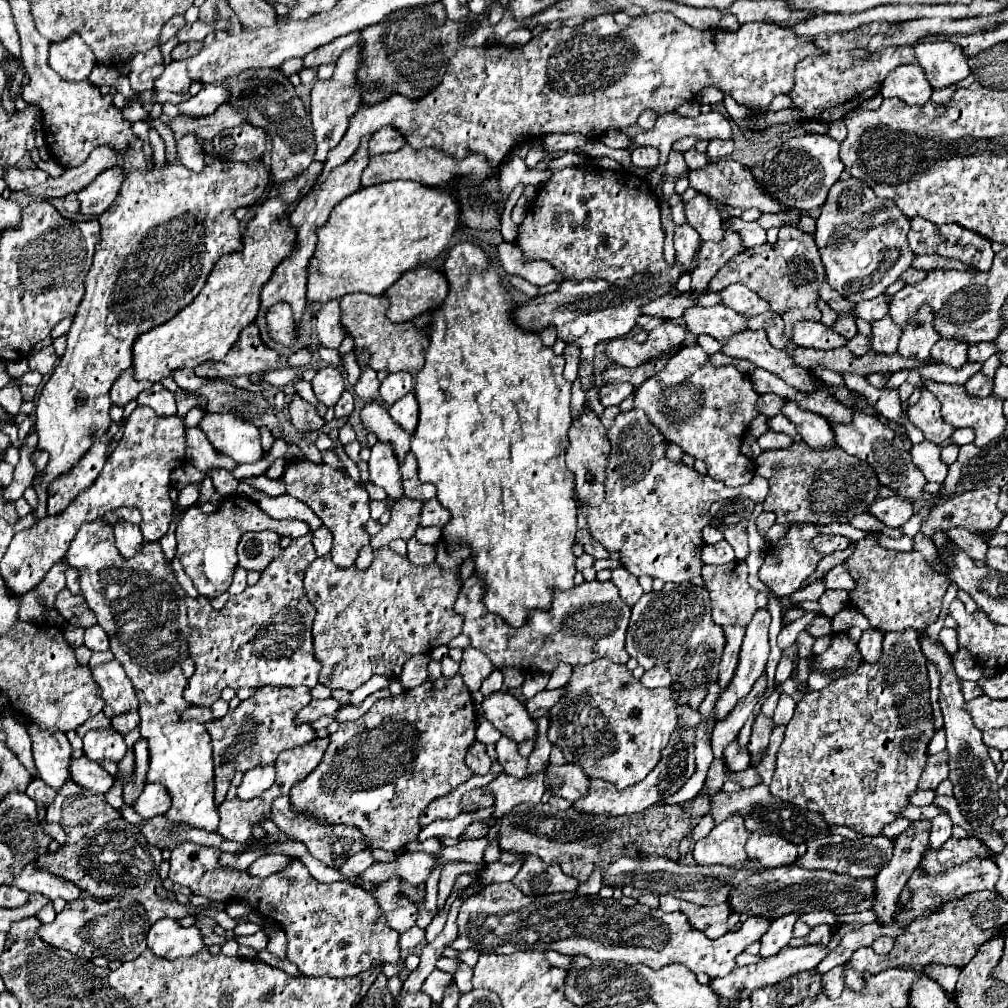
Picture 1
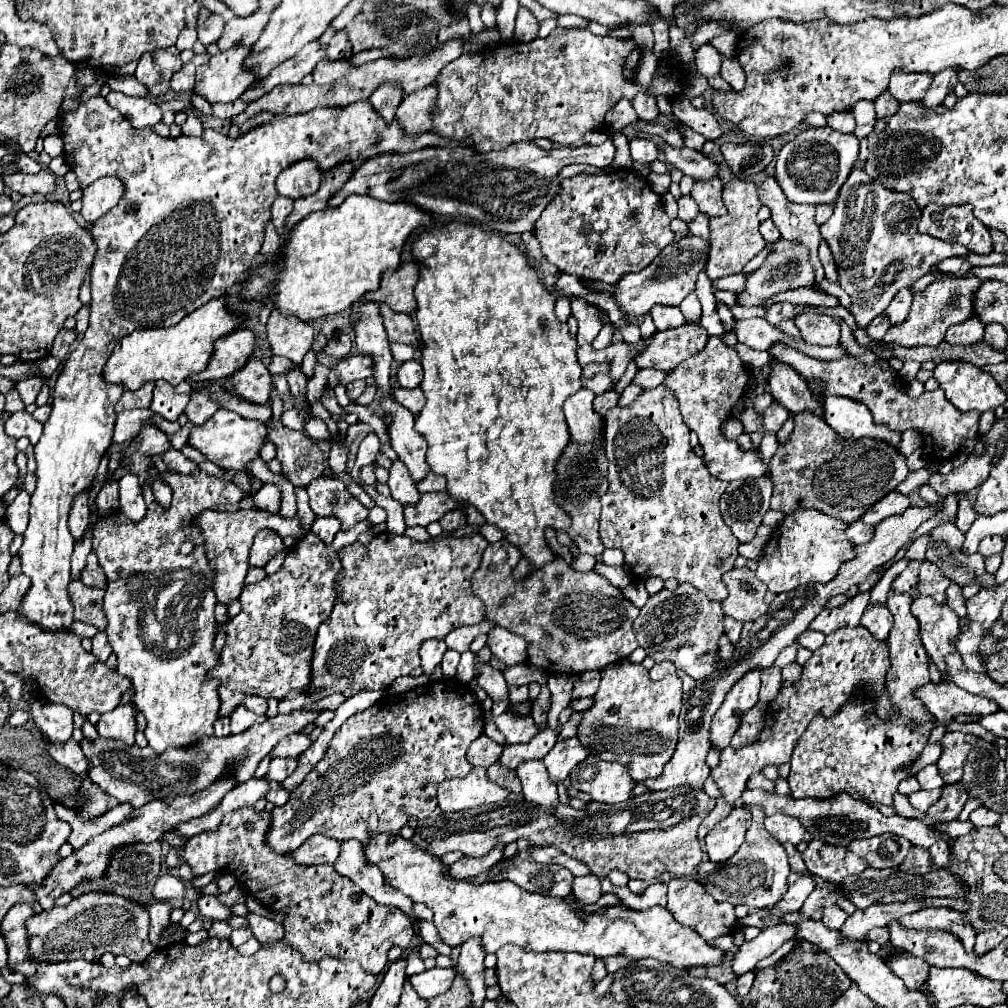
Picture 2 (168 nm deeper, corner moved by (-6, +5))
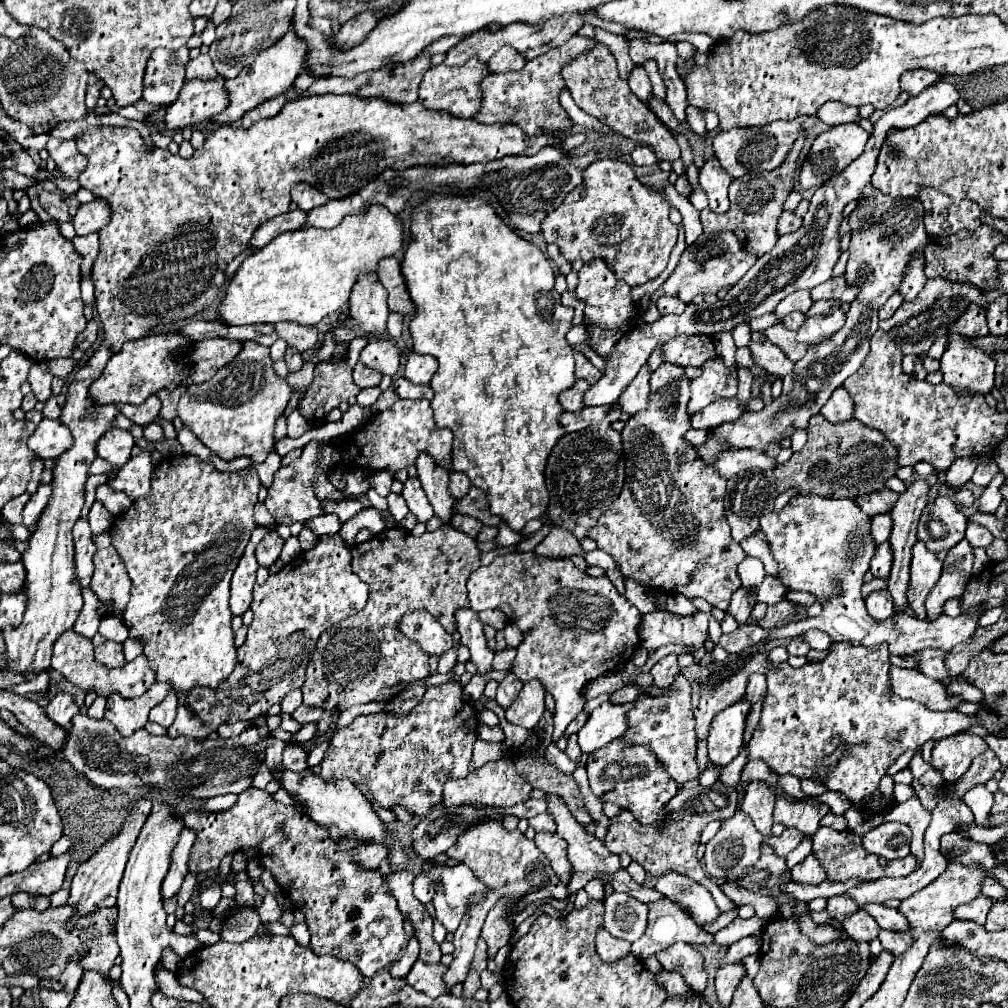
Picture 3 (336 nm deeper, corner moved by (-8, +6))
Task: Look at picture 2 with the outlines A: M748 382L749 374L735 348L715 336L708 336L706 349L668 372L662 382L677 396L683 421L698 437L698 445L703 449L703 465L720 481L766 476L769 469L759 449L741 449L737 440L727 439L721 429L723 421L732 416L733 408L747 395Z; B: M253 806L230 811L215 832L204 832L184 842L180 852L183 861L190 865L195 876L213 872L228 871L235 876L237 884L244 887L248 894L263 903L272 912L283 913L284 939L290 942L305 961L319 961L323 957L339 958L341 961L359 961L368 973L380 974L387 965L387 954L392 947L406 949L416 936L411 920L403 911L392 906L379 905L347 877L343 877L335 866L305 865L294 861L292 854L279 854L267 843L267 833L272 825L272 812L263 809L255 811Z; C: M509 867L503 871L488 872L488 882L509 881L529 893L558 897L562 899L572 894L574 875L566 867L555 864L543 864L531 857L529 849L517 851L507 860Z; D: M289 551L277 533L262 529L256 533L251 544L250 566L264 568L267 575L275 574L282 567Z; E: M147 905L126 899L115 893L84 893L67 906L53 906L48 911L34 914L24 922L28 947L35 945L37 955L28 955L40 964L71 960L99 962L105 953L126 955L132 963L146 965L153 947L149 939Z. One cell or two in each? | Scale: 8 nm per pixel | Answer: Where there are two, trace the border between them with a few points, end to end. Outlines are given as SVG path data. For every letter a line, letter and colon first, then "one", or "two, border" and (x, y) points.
A: one
B: one
C: one
D: two, border (284, 546), (264, 565), (264, 568)
E: one

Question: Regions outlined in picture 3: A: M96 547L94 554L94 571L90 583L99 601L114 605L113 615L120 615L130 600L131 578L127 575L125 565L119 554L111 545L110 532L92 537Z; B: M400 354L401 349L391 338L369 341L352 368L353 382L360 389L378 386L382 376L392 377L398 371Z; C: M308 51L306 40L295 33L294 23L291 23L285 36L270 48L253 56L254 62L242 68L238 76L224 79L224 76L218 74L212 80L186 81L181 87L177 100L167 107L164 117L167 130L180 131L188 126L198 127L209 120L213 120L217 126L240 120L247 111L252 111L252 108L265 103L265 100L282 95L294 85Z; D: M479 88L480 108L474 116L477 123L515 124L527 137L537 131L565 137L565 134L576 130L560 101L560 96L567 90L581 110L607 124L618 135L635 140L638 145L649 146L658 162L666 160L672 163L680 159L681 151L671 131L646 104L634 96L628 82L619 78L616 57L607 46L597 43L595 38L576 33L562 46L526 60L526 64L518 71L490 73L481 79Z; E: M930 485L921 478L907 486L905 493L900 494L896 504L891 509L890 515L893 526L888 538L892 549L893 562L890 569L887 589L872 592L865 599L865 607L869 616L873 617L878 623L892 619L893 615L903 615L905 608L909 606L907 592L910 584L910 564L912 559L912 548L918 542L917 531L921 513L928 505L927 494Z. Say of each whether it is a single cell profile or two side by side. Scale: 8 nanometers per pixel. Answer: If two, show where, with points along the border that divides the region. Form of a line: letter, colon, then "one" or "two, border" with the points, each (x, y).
A: one
B: two, border (359, 361), (371, 368), (382, 375)
C: two, border (225, 79), (224, 88), (227, 95), (225, 107), (211, 119)
D: two, border (598, 43), (581, 55), (575, 56), (560, 70), (560, 76), (567, 89)
E: two, border (887, 589), (892, 598), (895, 614)

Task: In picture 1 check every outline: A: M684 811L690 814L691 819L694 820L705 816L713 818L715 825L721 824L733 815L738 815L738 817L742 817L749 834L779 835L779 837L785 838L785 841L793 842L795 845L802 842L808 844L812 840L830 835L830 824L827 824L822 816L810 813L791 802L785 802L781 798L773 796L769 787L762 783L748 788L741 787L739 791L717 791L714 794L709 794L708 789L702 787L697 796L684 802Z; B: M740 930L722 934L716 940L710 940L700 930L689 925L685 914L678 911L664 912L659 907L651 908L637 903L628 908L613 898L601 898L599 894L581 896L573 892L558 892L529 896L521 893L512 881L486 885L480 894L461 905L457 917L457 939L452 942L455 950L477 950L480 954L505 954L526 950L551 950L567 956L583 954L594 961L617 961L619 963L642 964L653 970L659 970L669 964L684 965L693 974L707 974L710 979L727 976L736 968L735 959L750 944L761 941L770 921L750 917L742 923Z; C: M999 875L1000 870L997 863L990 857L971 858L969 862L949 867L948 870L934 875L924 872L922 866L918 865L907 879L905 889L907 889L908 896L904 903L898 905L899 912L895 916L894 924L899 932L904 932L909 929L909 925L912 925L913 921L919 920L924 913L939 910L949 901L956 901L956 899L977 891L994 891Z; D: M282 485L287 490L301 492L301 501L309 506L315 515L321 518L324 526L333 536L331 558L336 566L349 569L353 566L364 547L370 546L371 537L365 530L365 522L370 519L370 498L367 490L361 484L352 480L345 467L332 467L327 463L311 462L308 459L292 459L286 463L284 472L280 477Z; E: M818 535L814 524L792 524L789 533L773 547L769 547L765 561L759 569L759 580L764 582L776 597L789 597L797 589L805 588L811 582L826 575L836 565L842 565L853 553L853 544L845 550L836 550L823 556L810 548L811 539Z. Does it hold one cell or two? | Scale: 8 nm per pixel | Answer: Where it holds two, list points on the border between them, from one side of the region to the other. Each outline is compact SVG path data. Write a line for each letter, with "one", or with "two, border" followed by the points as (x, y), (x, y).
A: one
B: one
C: one
D: one
E: two, border (824, 556), (816, 564), (815, 569), (801, 583), (800, 587)

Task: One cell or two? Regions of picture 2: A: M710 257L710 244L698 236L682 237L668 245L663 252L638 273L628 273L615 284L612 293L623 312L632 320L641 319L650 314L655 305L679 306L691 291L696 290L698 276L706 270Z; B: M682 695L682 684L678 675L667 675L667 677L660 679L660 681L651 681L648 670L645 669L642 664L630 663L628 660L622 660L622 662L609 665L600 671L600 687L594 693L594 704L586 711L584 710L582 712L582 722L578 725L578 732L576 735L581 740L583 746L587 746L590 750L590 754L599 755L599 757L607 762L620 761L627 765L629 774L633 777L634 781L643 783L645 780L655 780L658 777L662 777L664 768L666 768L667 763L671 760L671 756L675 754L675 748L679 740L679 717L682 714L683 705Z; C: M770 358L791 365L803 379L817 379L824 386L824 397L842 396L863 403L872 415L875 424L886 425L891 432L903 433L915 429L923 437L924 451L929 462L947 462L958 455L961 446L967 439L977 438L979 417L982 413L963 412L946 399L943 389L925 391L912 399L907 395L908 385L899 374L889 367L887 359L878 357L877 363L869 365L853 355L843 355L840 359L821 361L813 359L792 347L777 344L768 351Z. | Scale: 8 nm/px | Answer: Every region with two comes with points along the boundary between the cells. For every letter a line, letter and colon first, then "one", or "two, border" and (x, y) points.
A: one
B: one
C: one

